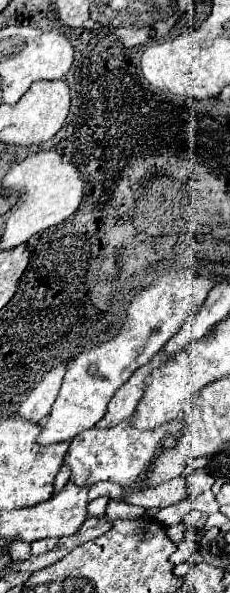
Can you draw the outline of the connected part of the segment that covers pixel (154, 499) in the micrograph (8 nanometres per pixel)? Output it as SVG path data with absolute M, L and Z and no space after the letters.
M177 477L175 481L171 479L167 483L161 483L153 489L145 489L145 491L125 489L124 502L129 505L143 507L143 509L149 509L149 507L163 509L163 507L179 503L185 495L187 495L187 481L183 477Z

